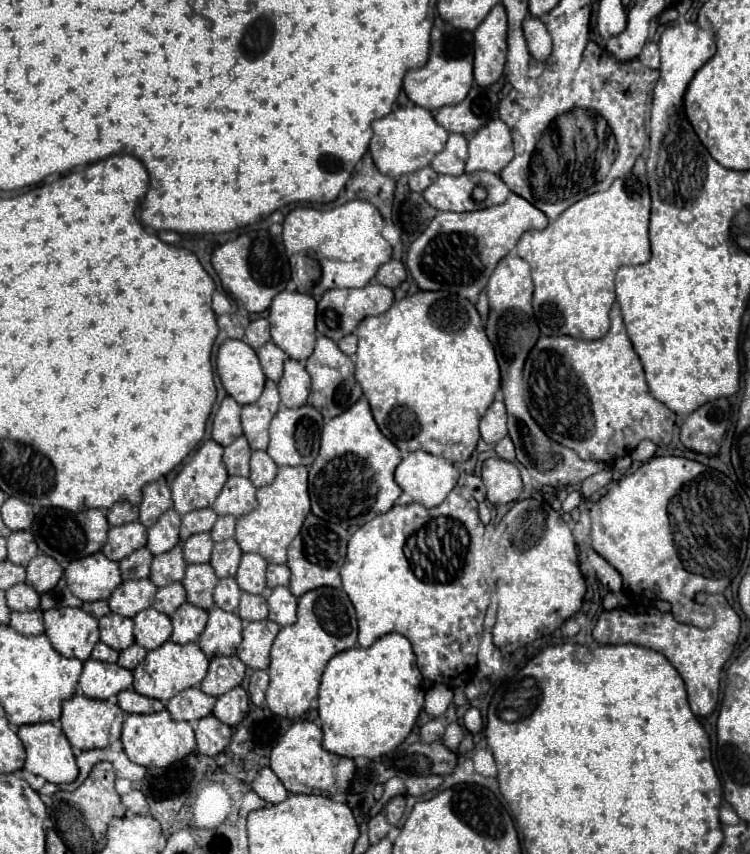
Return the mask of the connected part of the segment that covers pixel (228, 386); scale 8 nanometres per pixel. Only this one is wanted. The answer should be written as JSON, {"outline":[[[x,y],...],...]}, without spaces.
{"outline":[[[226,339],[220,345],[216,372],[228,395],[232,395],[240,405],[254,403],[264,389],[266,375],[260,367],[258,355],[240,339]]]}

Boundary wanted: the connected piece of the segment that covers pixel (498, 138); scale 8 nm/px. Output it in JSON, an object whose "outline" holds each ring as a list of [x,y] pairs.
{"outline":[[[492,119],[480,127],[468,141],[466,173],[492,171],[500,173],[514,157],[510,129],[504,121]]]}

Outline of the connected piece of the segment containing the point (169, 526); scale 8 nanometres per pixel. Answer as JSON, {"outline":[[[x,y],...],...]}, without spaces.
{"outline":[[[168,509],[150,529],[148,529],[148,543],[146,547],[152,555],[160,555],[170,551],[180,543],[180,515],[176,509]]]}

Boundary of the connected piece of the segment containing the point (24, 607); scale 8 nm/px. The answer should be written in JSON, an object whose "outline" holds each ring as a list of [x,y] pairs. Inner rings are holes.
{"outline":[[[16,583],[6,591],[6,601],[10,611],[30,611],[38,609],[40,595],[26,583]]]}

